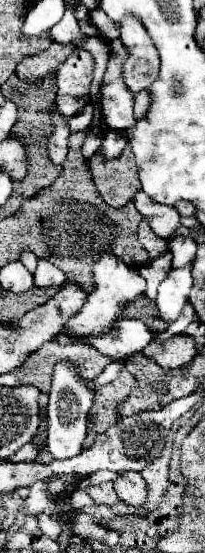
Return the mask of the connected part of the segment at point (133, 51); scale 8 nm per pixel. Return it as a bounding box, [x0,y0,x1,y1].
[120,17,160,93]

